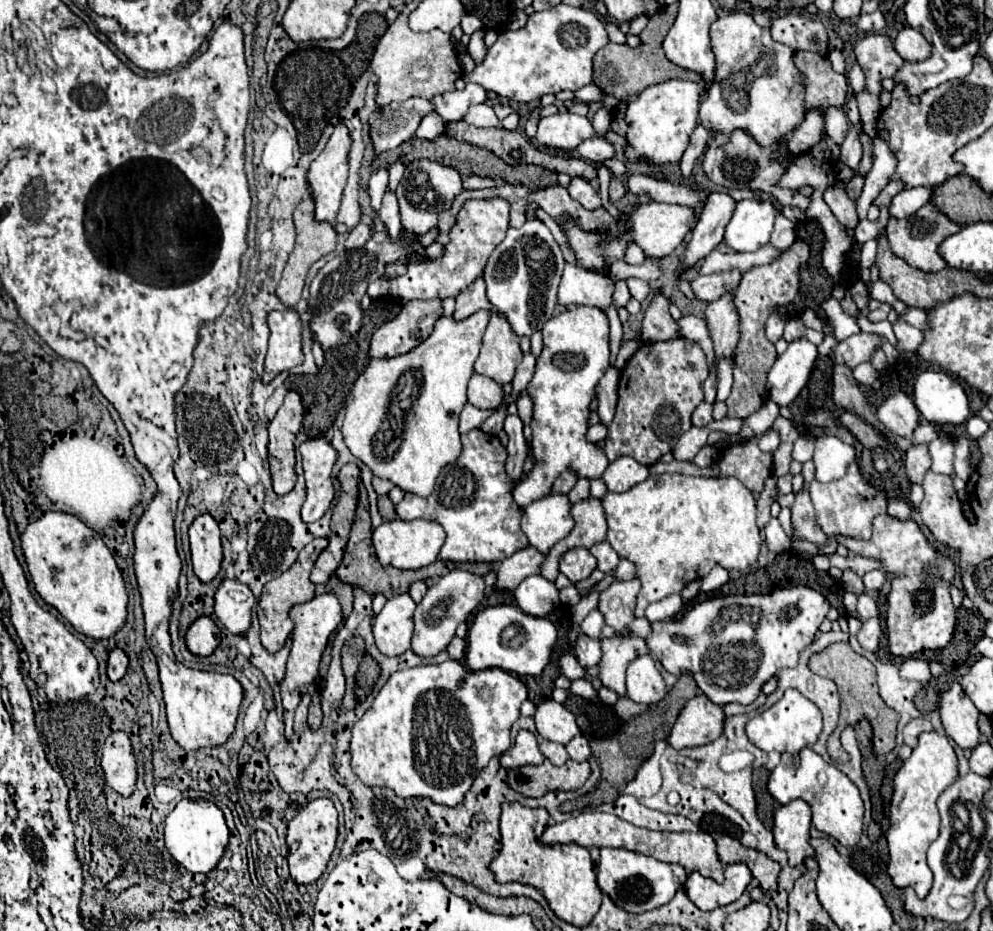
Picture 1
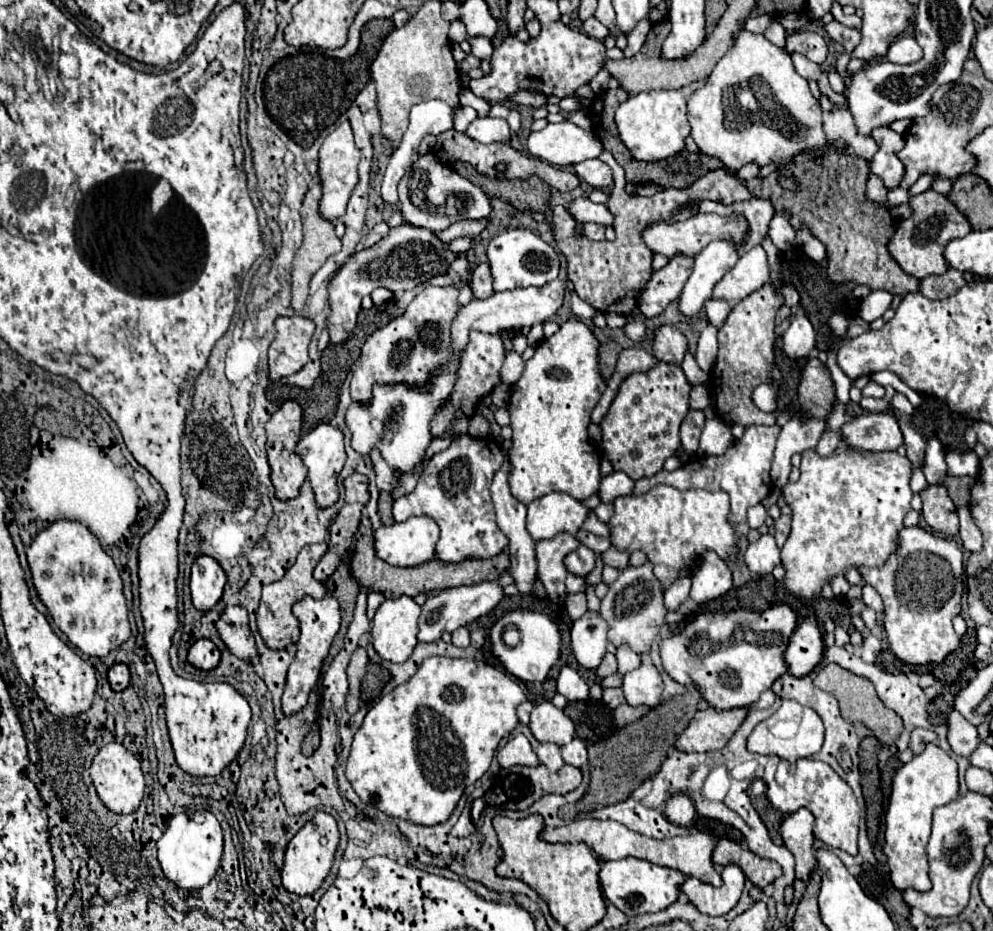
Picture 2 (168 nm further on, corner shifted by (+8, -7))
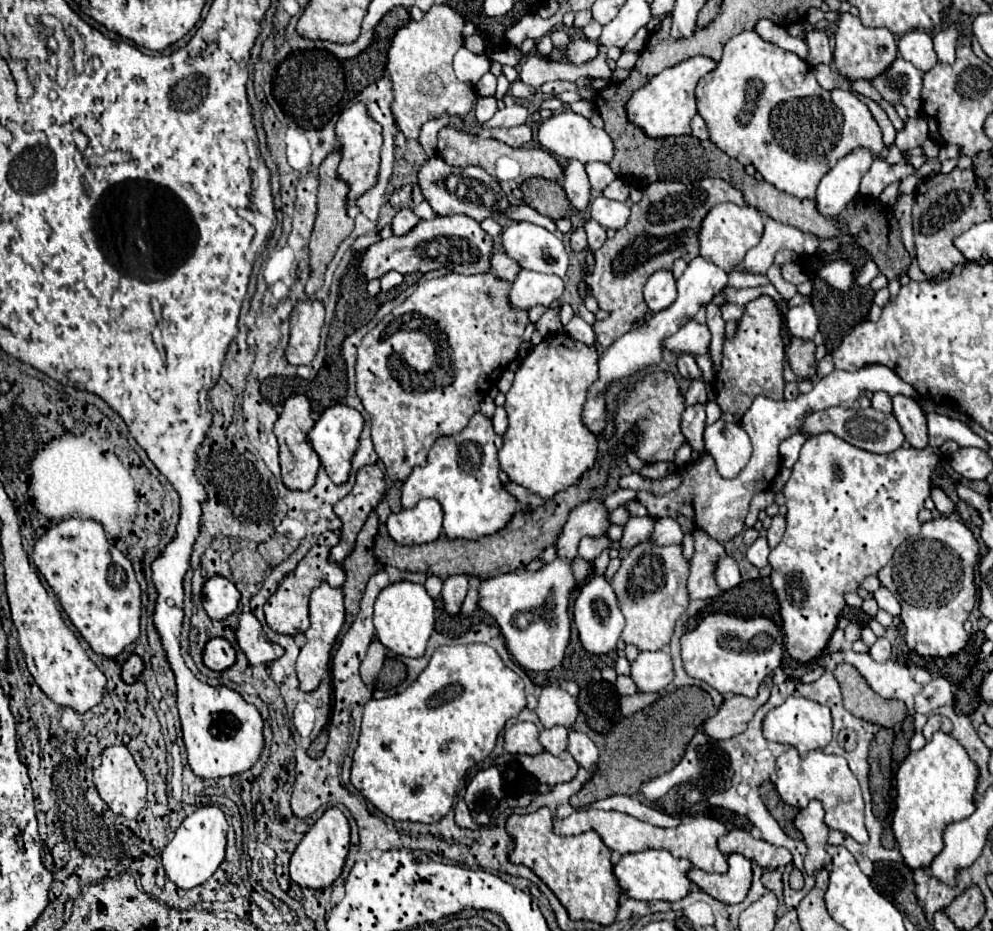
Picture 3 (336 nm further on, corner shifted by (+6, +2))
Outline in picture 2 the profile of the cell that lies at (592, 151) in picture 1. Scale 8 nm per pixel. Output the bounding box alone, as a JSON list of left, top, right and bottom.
[575,160,613,188]

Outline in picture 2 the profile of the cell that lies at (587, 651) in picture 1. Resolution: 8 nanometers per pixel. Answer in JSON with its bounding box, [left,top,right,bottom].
[571,612,607,668]

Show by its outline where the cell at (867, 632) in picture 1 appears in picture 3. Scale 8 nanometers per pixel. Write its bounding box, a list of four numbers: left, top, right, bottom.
[869,637,891,661]

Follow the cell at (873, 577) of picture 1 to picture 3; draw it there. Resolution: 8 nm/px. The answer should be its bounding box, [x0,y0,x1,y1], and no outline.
[873,587,901,617]

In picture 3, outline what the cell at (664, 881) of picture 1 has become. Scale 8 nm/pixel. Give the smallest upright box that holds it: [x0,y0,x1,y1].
[613,849,691,901]

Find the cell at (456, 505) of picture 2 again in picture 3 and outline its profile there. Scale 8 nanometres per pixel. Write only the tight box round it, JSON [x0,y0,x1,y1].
[403,413,517,541]

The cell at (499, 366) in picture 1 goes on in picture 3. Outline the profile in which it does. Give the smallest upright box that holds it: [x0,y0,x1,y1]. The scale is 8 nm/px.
[355,273,530,481]

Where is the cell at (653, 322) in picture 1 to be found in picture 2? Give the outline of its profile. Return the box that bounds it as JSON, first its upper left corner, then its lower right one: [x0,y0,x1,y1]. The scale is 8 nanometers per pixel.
[653,326,687,364]

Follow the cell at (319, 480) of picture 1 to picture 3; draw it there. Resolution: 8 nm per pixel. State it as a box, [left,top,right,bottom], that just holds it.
[309,405,363,485]

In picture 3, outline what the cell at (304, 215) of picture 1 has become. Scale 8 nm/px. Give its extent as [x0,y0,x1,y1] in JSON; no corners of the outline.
[305,151,353,297]

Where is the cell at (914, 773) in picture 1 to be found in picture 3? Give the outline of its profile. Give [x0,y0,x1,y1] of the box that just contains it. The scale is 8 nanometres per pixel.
[893,731,977,869]

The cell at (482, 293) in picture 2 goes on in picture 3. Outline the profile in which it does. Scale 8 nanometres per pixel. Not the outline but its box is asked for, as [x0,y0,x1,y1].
[489,253,519,281]

